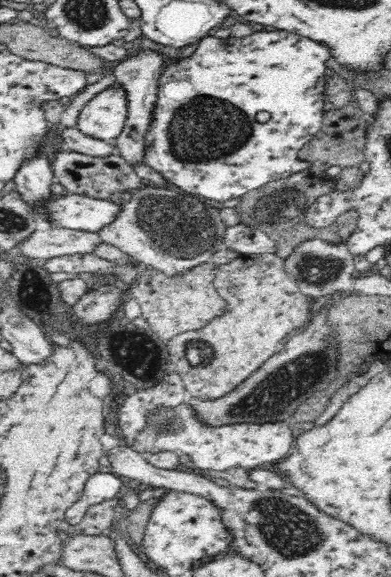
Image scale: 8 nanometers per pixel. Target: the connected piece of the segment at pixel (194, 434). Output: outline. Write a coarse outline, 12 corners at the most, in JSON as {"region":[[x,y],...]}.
{"region":[[155,406],[130,447],[187,454],[194,470],[274,467],[283,422],[213,426],[193,406]]}

